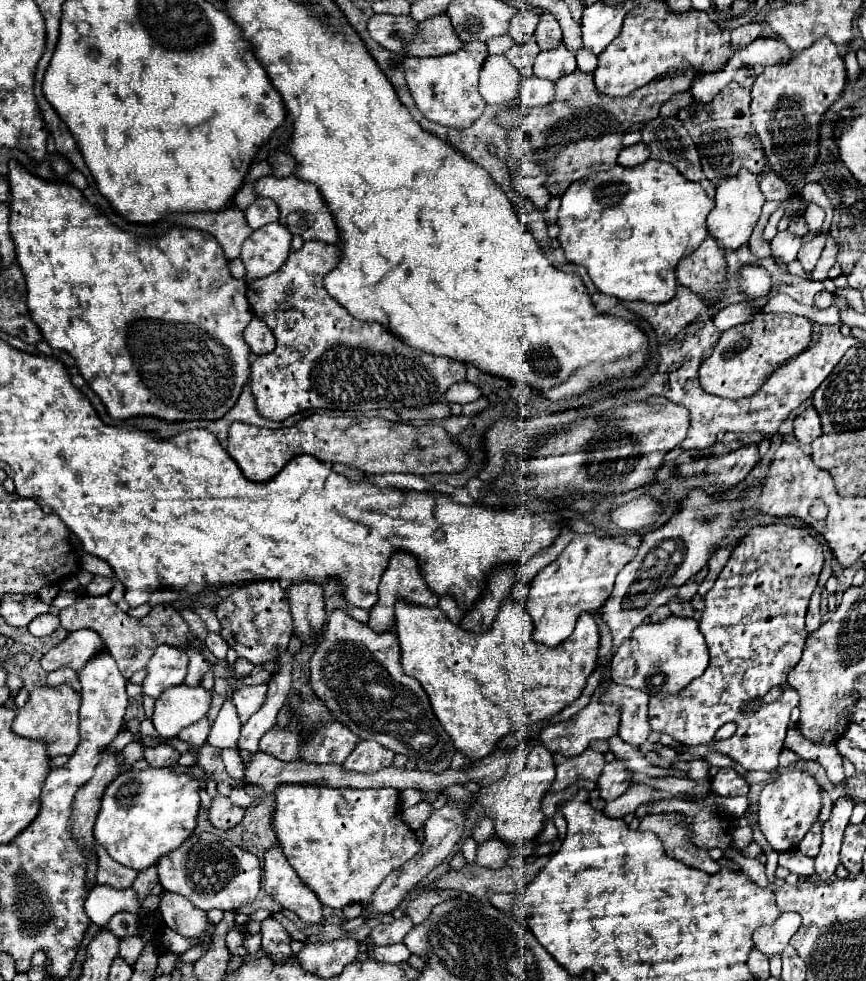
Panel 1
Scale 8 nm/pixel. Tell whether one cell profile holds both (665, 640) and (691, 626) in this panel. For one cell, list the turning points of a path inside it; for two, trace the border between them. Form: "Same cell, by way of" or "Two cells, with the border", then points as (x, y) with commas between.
Same cell, by way of (676, 630)

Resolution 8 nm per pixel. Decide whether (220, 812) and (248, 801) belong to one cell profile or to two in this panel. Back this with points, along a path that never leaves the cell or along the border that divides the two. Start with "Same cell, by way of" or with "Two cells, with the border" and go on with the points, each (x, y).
Two cells, with the border (229, 797), (229, 799), (231, 799), (231, 801), (235, 805), (237, 805), (237, 807), (242, 807), (246, 810)

